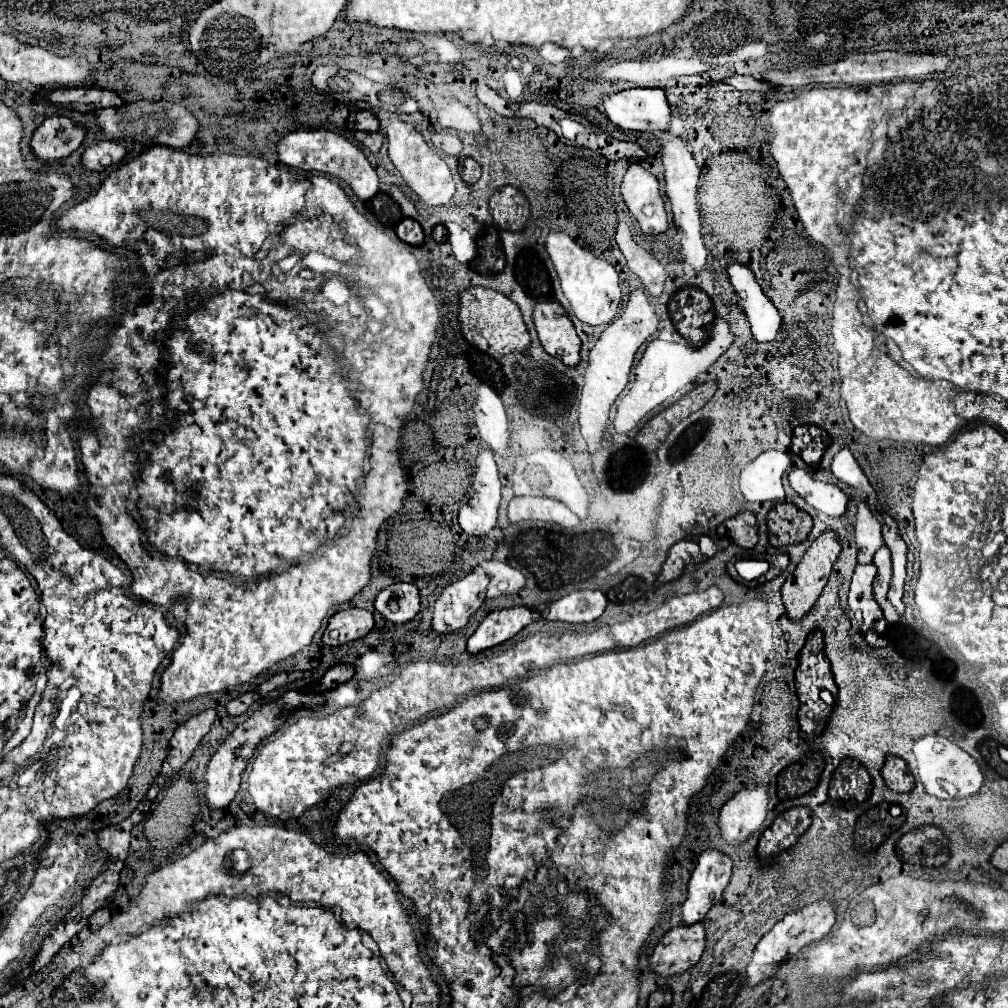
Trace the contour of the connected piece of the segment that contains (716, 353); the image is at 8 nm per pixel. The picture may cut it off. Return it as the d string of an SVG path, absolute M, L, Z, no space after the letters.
M719 318L713 324L711 338L699 348L691 348L689 344L653 340L647 346L643 358L639 360L639 364L635 368L635 382L631 384L627 394L619 400L617 414L615 414L615 420L613 420L615 432L617 434L631 432L641 422L641 418L645 414L655 410L659 404L663 404L667 398L671 398L677 390L691 384L701 372L705 372L731 346L731 342L733 342L733 334L729 330L729 324L725 320L719 320Z

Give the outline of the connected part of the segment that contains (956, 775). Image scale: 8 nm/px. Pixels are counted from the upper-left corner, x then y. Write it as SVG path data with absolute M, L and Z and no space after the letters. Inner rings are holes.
M923 736L915 742L913 754L917 758L917 774L921 784L925 786L927 794L933 794L937 798L967 798L975 794L983 784L983 774L977 766L977 762L963 752L957 744L943 736Z

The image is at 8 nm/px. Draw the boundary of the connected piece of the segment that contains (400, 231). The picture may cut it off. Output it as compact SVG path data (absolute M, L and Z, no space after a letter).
M411 218L403 220L403 222L397 226L397 236L399 236L403 242L411 244L411 246L423 244L423 238L425 238L419 222L415 222L415 220L411 220Z

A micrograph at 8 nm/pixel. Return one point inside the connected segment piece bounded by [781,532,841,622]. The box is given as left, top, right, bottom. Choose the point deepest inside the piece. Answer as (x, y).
(801, 589)

